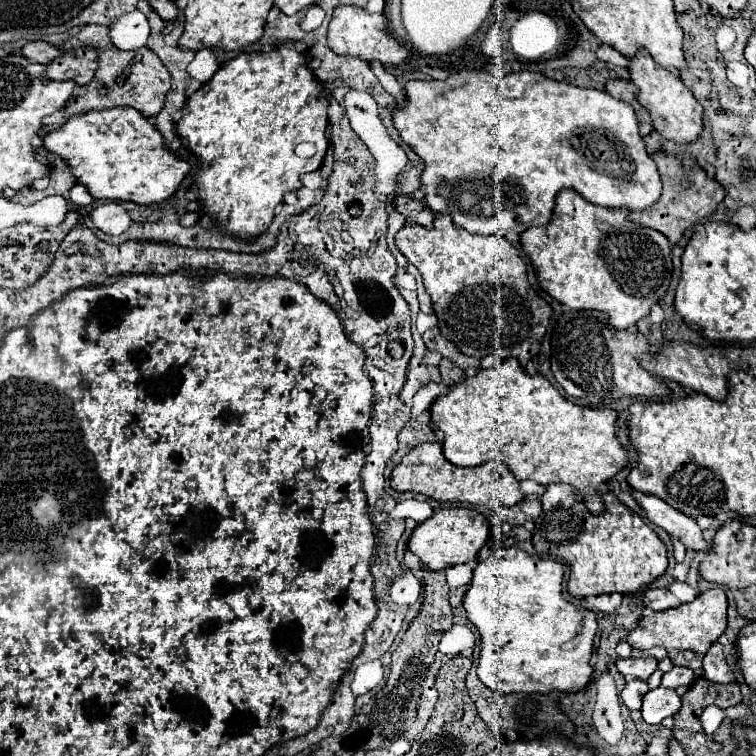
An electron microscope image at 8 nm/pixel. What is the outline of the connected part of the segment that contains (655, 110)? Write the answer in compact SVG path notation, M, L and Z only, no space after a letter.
M641 50L629 60L629 80L637 86L637 98L639 104L649 112L653 128L665 136L667 140L675 142L695 142L703 130L703 106L695 100L693 92L681 82L679 76L659 66L655 60L651 60L649 54L643 54Z

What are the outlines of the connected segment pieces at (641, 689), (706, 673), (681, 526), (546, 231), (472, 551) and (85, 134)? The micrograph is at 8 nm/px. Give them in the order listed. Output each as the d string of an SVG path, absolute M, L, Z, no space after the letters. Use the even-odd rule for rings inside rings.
M629 680L621 692L621 700L629 710L639 710L643 702L643 694L647 692L649 692L649 686L645 680Z
M715 642L703 658L703 678L719 684L735 682L735 674L727 666L723 646L719 642Z
M637 494L637 502L647 512L649 522L663 528L669 536L681 540L685 544L685 548L707 550L707 542L703 540L703 532L693 518L677 512L675 508L665 504L661 498L651 496L651 494Z
M569 188L557 194L551 222L527 228L521 234L521 246L533 262L539 286L551 298L575 310L601 310L609 316L609 324L617 330L627 330L641 318L649 316L651 306L665 296L671 282L671 246L663 234L627 220L627 210L623 208L595 206Z
M443 508L437 510L429 520L419 524L413 534L409 536L407 548L421 560L427 570L439 572L447 570L455 564L465 564L477 558L477 552L489 538L489 522L469 508Z
M107 108L75 114L61 128L43 136L43 148L61 156L69 164L73 178L83 184L95 200L159 204L173 196L179 182L189 172L189 164L177 158L173 152L165 150L161 134L135 108Z

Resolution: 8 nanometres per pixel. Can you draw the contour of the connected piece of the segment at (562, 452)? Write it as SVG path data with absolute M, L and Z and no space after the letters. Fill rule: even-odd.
M515 358L501 360L497 366L479 370L475 376L455 384L447 394L439 396L431 404L429 414L433 430L443 432L443 454L451 464L473 468L481 466L483 462L497 460L505 464L517 480L533 480L543 486L553 482L571 484L583 496L583 502L591 514L601 514L605 510L603 500L597 494L597 486L613 478L627 464L627 452L615 438L615 410L596 410L569 402L551 386L545 376L529 376Z

